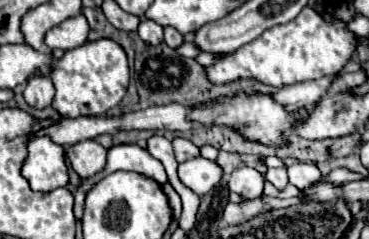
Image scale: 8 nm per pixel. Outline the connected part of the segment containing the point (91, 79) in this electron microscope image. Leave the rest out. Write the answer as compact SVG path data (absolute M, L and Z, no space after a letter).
M99 38L85 42L73 50L67 50L59 60L51 64L49 78L55 86L51 108L63 118L101 116L109 108L117 106L129 86L129 62L121 44L111 38Z

